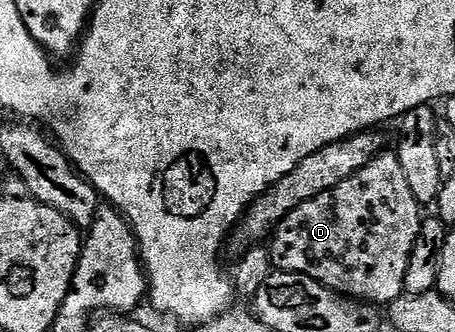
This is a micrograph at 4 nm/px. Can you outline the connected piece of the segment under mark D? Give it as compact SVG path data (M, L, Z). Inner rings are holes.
M385 150L370 162L366 162L366 166L362 166L362 170L358 170L358 174L350 174L350 178L346 178L346 182L338 182L338 186L333 192L318 194L318 198L310 198L306 202L302 202L302 206L298 206L294 210L290 210L290 214L286 214L286 218L276 225L270 236L272 267L278 272L293 272L302 274L306 278L314 278L314 282L326 286L341 296L362 300L377 306L387 306L394 303L399 296L405 295L406 266L410 266L410 254L414 250L416 239L420 233L422 223L420 212L422 212L422 205L416 201L410 185L406 182L406 173L402 170L402 162L398 162L395 151Z

